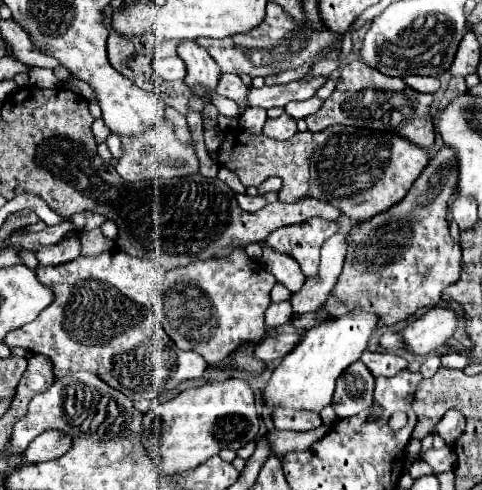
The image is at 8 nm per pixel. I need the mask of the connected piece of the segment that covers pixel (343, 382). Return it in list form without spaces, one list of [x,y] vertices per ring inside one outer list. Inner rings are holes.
[[[358,360],[350,364],[336,380],[332,408],[336,410],[338,418],[354,416],[372,406],[372,392],[374,392],[374,376]]]

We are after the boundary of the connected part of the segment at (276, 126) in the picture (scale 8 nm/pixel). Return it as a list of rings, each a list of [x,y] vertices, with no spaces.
[[[282,114],[276,120],[268,120],[262,132],[266,136],[272,136],[272,138],[290,138],[296,132],[296,120],[288,114]]]

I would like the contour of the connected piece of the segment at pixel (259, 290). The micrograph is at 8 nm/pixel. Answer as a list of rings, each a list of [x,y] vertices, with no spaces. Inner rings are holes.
[[[236,248],[228,258],[192,262],[166,272],[158,320],[180,350],[198,352],[208,364],[218,364],[230,356],[242,340],[260,340],[264,332],[264,312],[270,304],[270,290],[276,278],[262,270],[262,264]]]

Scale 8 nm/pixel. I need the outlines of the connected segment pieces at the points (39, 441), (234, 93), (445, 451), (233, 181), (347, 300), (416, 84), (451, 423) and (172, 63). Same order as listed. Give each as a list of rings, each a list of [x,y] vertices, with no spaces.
[[[46,430],[38,438],[30,442],[30,446],[24,452],[26,462],[46,462],[46,460],[56,460],[62,454],[66,454],[72,446],[72,438],[66,432],[58,430]]]
[[[222,74],[216,92],[224,98],[234,100],[238,106],[248,98],[248,86],[240,80],[238,74]]]
[[[444,446],[440,450],[436,448],[428,448],[424,454],[420,454],[416,460],[424,460],[432,466],[434,474],[438,472],[446,472],[446,470],[454,470],[456,466],[456,452],[452,446]]]
[[[220,170],[220,172],[218,172],[218,178],[220,178],[222,182],[226,182],[234,192],[238,192],[238,194],[240,194],[240,192],[246,192],[246,188],[242,186],[242,182],[238,182],[238,176],[236,176],[232,170],[230,170],[230,172],[228,172],[228,170]]]
[[[442,146],[416,178],[406,198],[350,230],[344,268],[332,290],[348,310],[362,306],[362,310],[378,314],[378,326],[392,326],[440,302],[440,292],[460,278],[462,250],[450,238],[446,218],[456,184],[458,162],[454,162],[454,150]]]
[[[410,76],[410,78],[404,78],[404,82],[408,86],[412,86],[414,90],[422,92],[422,94],[434,94],[440,88],[440,80],[438,78],[418,78],[418,76]]]
[[[448,410],[434,430],[446,440],[446,444],[454,444],[464,430],[464,416],[458,410]]]
[[[178,56],[166,60],[152,60],[150,66],[162,80],[182,80],[186,76],[186,66]]]

